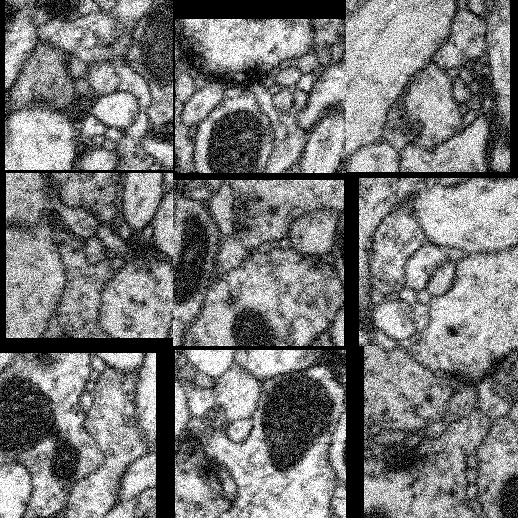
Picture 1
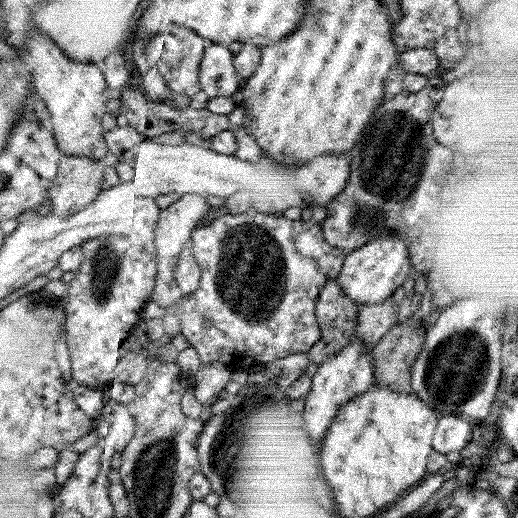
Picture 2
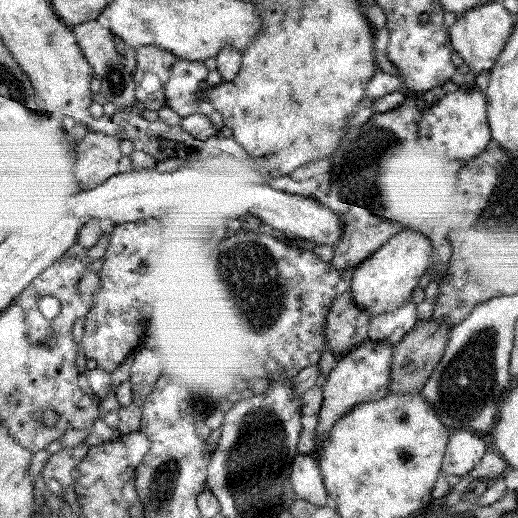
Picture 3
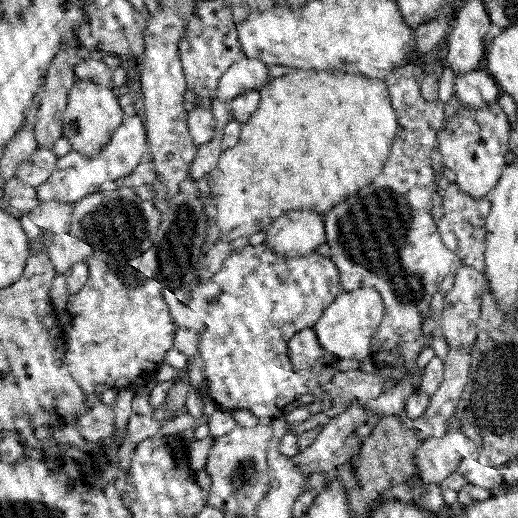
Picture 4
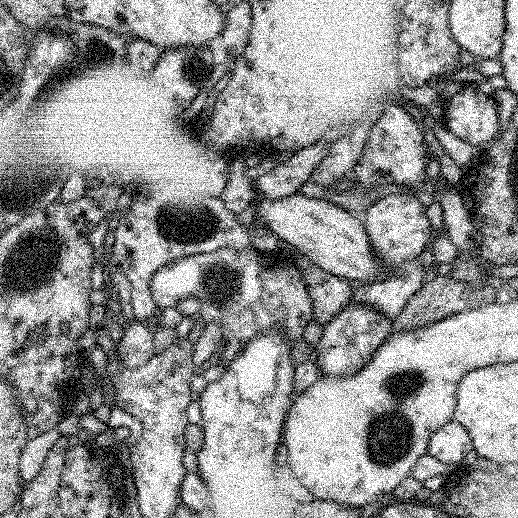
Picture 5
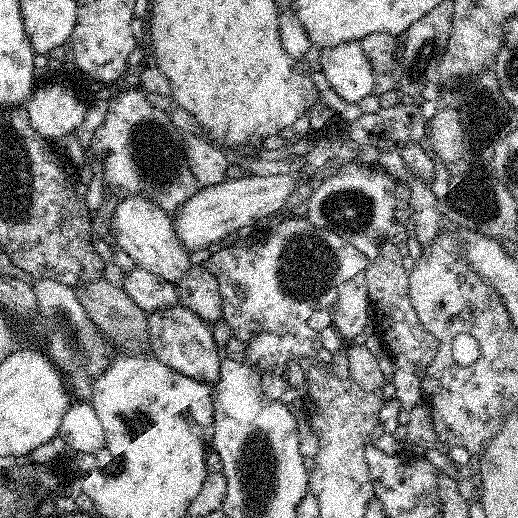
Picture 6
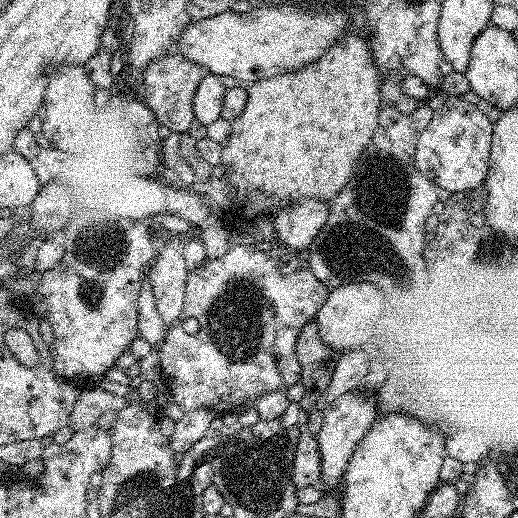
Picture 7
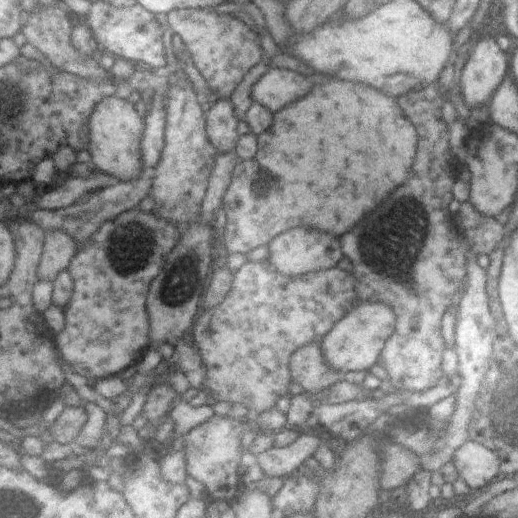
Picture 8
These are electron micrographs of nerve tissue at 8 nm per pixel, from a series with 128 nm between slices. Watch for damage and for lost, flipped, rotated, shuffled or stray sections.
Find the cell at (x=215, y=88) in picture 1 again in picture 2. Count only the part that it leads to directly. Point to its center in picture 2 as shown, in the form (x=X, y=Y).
(x=211, y=379)

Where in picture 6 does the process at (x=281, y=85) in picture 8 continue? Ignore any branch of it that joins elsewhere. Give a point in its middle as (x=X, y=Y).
(x=347, y=71)

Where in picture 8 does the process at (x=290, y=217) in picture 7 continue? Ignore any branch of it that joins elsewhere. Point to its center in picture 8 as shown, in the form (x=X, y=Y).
(x=299, y=251)

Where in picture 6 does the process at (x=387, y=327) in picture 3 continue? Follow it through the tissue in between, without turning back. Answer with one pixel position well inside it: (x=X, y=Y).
(x=149, y=292)

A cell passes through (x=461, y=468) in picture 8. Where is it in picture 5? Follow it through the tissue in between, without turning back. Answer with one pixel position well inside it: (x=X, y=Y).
(x=454, y=444)

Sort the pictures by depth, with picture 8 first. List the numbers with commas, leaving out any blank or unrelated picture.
8, 4, 1, 7, 2, 3, 6, 5

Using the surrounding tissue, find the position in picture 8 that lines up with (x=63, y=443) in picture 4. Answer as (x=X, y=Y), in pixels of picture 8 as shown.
(x=50, y=436)

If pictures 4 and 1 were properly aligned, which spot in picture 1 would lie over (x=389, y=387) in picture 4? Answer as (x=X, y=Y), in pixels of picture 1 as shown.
(x=61, y=46)

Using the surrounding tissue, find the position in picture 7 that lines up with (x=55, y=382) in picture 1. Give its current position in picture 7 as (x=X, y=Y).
(x=401, y=213)

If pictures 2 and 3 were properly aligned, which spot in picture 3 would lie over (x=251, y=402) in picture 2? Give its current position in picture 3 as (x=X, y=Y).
(x=261, y=425)

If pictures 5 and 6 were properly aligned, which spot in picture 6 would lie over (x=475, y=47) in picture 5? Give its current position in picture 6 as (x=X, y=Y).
(x=58, y=33)

